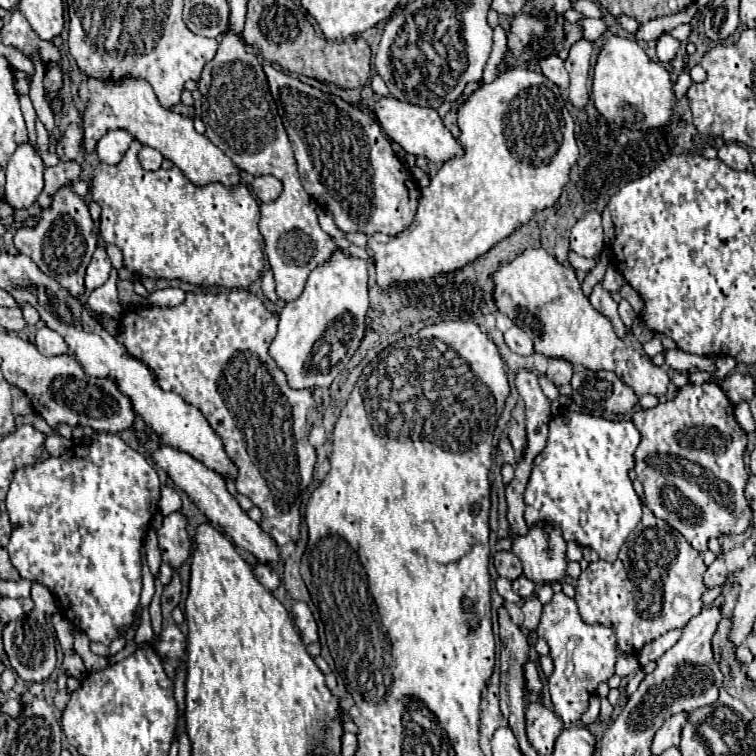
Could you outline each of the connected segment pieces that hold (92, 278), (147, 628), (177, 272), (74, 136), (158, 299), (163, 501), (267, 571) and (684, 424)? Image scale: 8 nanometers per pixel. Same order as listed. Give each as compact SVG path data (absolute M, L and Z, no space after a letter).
M99 247L99 249L95 251L95 255L93 255L93 259L91 259L89 267L87 267L85 287L87 287L89 291L93 291L93 289L101 287L101 285L109 279L109 273L111 273L111 261L109 261L109 257L107 257L105 249L103 249L103 247Z
M143 611L141 615L141 625L135 633L135 643L143 643L143 641L153 641L153 629L151 629L151 621L149 621L149 613Z
M133 141L129 151L125 153L125 157L121 159L119 165L99 163L99 167L95 169L95 175L93 175L93 191L91 191L93 201L99 203L99 207L101 207L101 235L103 235L103 239L107 243L113 243L113 245L117 245L123 251L125 267L129 271L135 271L135 273L143 275L143 277L151 277L151 279L181 279L181 281L187 281L187 283L193 283L193 285L199 285L199 287L219 285L219 287L229 287L229 289L231 287L247 289L253 281L257 281L261 277L261 271L263 271L263 237L261 237L261 231L259 231L259 203L249 193L249 189L245 185L225 187L221 183L209 183L209 185L199 187L199 185L191 183L176 166L168 170L160 168L156 171L145 171L137 163L139 149L141 149L141 143Z
M69 125L69 129L63 133L61 137L61 145L63 145L63 153L65 159L69 161L79 161L83 151L81 151L81 127L79 125Z
M173 287L153 291L147 297L147 301L151 305L157 305L157 307L161 307L161 305L179 305L179 303L183 303L183 299L185 299L185 293L181 289L173 289Z
M163 487L161 489L161 499L159 499L159 511L163 515L169 515L169 513L175 513L179 509L181 509L179 495L171 487Z
M257 563L257 567L255 567L255 577L257 577L259 583L261 583L265 589L269 589L269 591L275 591L275 589L281 585L279 575L277 575L277 573L273 571L273 567L269 567L269 565Z
M687 383L679 389L673 401L659 403L647 411L637 411L633 415L633 423L641 431L641 443L635 451L635 471L637 479L645 487L645 503L655 517L677 529L699 553L707 551L707 541L711 537L719 537L723 533L743 533L747 529L751 523L751 507L743 495L747 483L747 471L743 463L747 435L737 425L733 405L717 383Z

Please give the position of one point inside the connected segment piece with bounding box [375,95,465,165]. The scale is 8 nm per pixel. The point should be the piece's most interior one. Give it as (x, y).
(419, 130)

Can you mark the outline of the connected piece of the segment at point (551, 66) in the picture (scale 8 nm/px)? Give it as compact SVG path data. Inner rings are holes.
M549 55L549 57L543 57L543 59L539 61L539 65L541 65L543 75L545 75L549 81L553 81L557 87L561 87L561 89L567 89L567 87L569 87L569 75L567 75L567 71L565 71L563 59L559 59L557 55Z

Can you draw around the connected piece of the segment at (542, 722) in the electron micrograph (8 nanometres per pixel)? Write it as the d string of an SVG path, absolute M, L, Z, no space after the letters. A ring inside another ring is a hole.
M531 701L525 711L527 719L527 739L537 749L539 755L551 755L555 739L563 729L561 717L547 709L541 701Z

